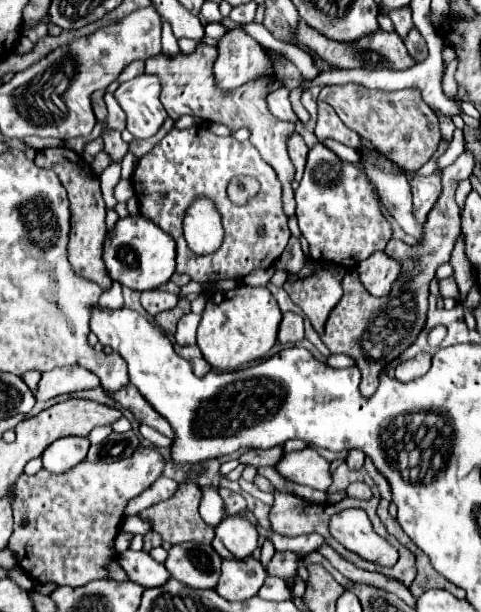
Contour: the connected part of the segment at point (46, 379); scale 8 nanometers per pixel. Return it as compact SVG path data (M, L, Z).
M74 365L74 367L62 367L62 369L52 369L42 373L42 379L38 383L38 391L34 393L34 397L36 401L48 401L62 393L94 389L94 387L100 387L100 379L88 369Z

